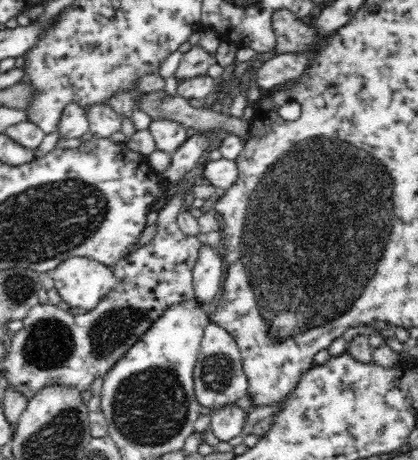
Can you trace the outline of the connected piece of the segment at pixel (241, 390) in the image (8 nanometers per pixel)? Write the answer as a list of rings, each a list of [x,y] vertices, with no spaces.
[[[212,322],[204,329],[193,382],[198,405],[210,410],[233,404],[248,395],[248,380],[243,371],[238,345],[231,334]]]

